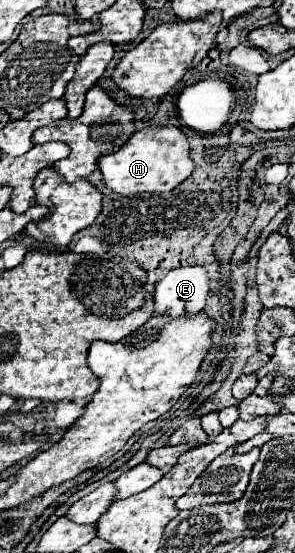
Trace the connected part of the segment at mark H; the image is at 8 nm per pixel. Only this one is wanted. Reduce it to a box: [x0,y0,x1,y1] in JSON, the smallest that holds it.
[99,126,195,196]

